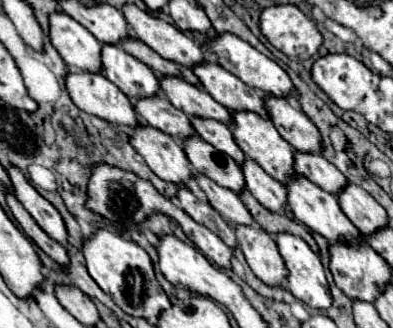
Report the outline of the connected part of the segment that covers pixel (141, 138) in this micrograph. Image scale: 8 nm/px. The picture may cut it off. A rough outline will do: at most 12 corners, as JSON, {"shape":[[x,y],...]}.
{"shape":[[139,125],[131,145],[163,181],[193,177],[183,147]]}

